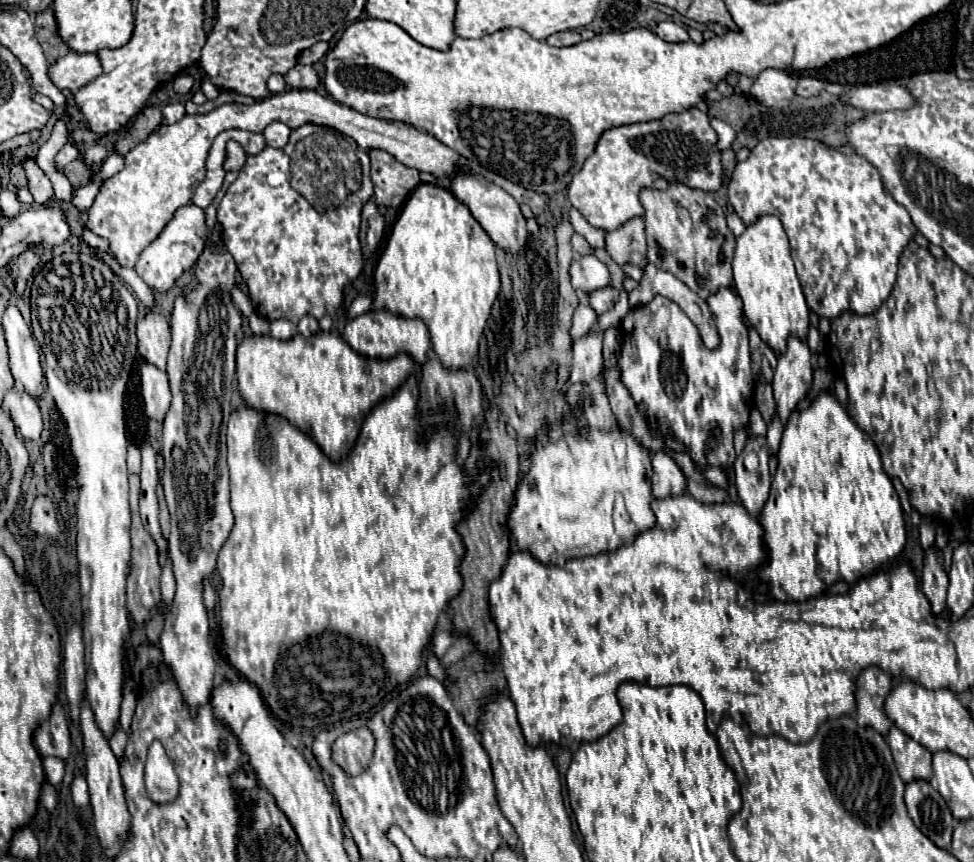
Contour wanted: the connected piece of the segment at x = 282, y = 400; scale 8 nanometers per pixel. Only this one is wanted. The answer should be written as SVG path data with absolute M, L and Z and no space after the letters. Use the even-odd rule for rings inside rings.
M319 332L311 338L295 334L289 340L275 340L273 336L253 334L243 336L237 346L237 388L245 404L261 412L283 416L291 426L311 436L333 462L339 462L351 452L351 446L355 444L355 438L361 430L361 422L371 410L371 400L375 406L379 400L391 396L413 372L413 368L415 364L407 354L399 354L389 360L363 358L353 352L341 336L331 332Z

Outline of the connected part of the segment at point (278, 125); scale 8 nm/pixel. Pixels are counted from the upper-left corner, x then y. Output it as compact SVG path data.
M271 122L271 126L267 126L263 130L263 136L265 136L267 144L273 146L273 148L283 148L289 140L289 134L291 134L291 128L283 122Z

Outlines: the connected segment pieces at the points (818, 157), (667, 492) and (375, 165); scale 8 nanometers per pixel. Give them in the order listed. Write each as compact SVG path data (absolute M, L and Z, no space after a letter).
M765 138L763 142L759 142L749 158L745 162L739 162L733 170L733 176L731 176L731 182L729 182L729 202L733 206L733 210L739 214L739 218L745 222L745 224L751 224L755 222L759 216L763 214L773 214L781 220L787 236L789 236L789 244L792 252L792 258L795 265L797 276L799 276L799 282L803 286L803 292L805 292L805 298L807 298L807 304L809 308L819 314L819 316L825 316L825 318L835 318L839 316L841 312L857 312L857 314L871 314L875 308L879 308L893 284L895 284L895 276L897 276L897 262L899 262L899 256L901 256L901 250L907 246L907 242L913 238L913 234L917 232L917 228L913 226L907 210L897 204L883 188L883 182L881 182L881 176L877 174L877 170L867 162L863 160L861 156L857 154L839 154L837 150L831 150L827 148L823 142L815 142L815 140L809 140L809 138Z
M659 450L653 454L653 496L667 498L687 492L687 478L677 462L665 452Z
M371 150L371 180L375 184L373 200L379 206L401 206L411 190L419 184L419 172L397 162L391 154L381 150Z

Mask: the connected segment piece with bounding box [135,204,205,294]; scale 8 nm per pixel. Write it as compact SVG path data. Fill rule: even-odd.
M195 204L183 206L175 212L173 220L163 228L163 232L153 240L141 254L135 264L135 272L141 276L141 280L153 288L155 292L167 294L177 278L181 278L183 272L191 270L199 258L199 254L205 248L205 216L203 210L197 208Z

